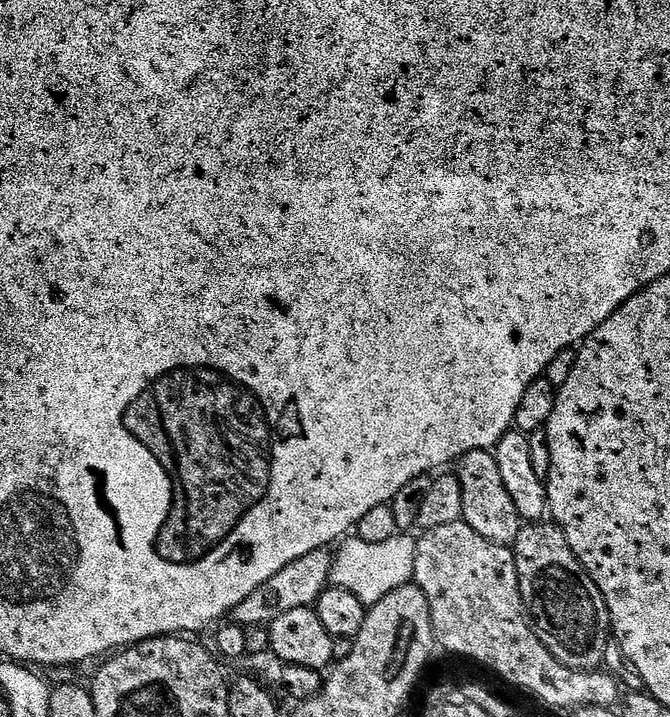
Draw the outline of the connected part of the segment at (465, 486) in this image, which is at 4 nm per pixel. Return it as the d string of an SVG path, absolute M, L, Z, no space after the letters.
M489 449L468 451L457 461L456 475L462 488L462 520L487 541L504 547L513 547L524 521L518 514L514 500L506 491L495 453Z

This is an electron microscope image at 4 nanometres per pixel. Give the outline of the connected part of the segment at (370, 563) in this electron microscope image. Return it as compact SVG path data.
M399 534L381 543L345 539L344 548L337 547L332 557L331 587L350 590L350 594L354 594L354 598L366 606L381 602L391 591L413 583L416 575L416 542L417 537L412 534Z

